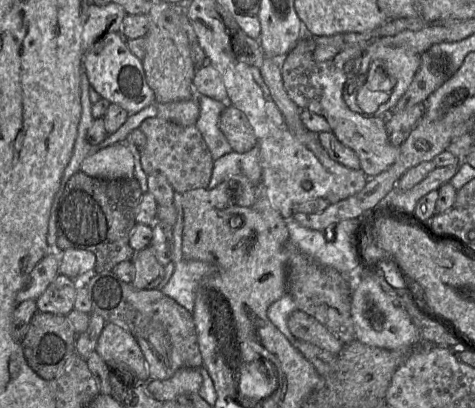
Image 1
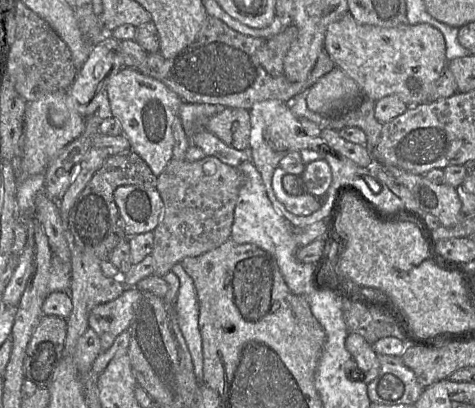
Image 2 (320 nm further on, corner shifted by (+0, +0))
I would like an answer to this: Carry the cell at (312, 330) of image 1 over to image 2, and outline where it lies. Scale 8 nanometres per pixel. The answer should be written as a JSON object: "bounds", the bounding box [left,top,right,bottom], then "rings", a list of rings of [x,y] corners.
{"bounds":[345,333,380,385],"rings":[[[349,333],[345,345],[361,373],[361,376],[354,379],[359,379],[368,385],[377,377],[380,370],[380,363],[372,345],[357,333]]]}

